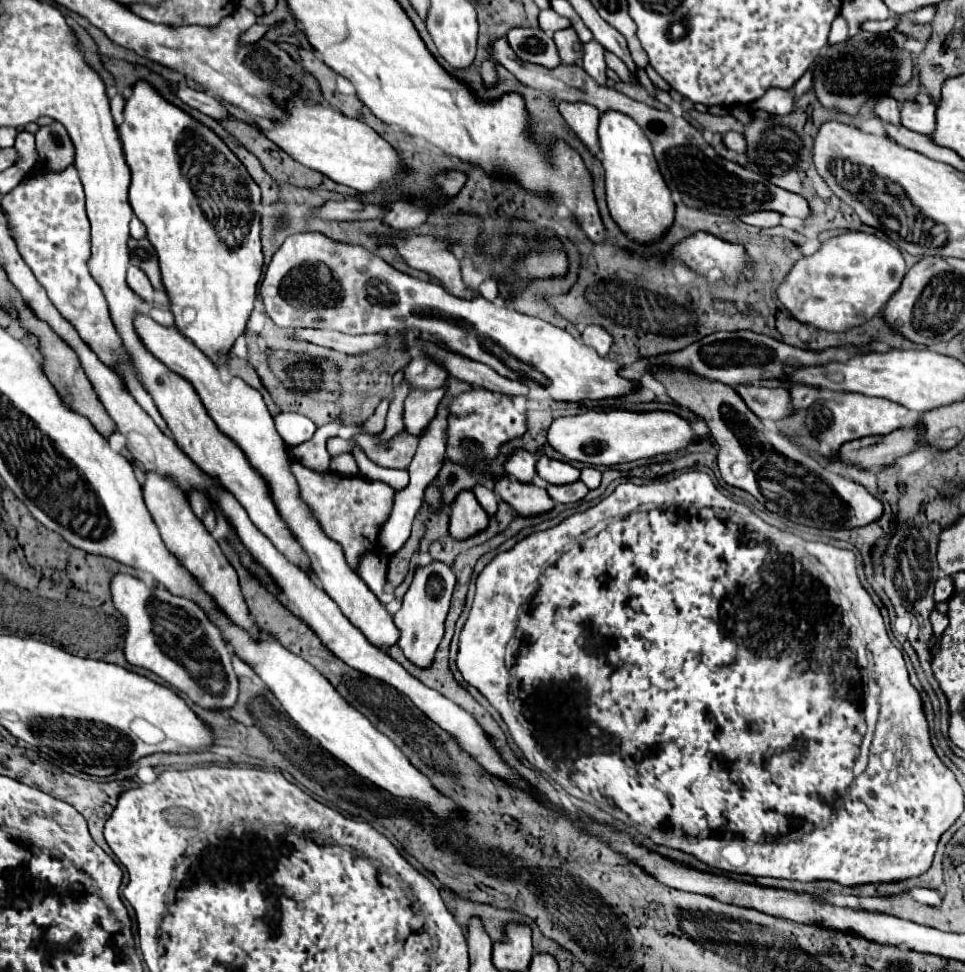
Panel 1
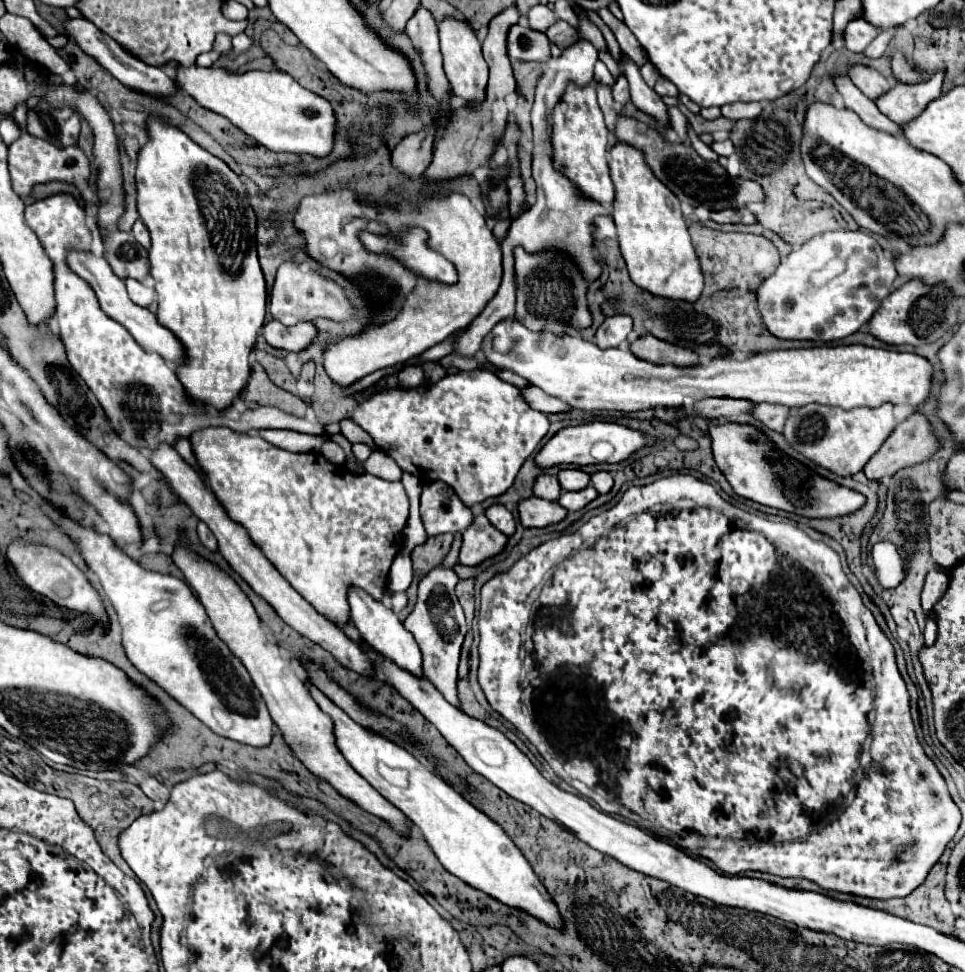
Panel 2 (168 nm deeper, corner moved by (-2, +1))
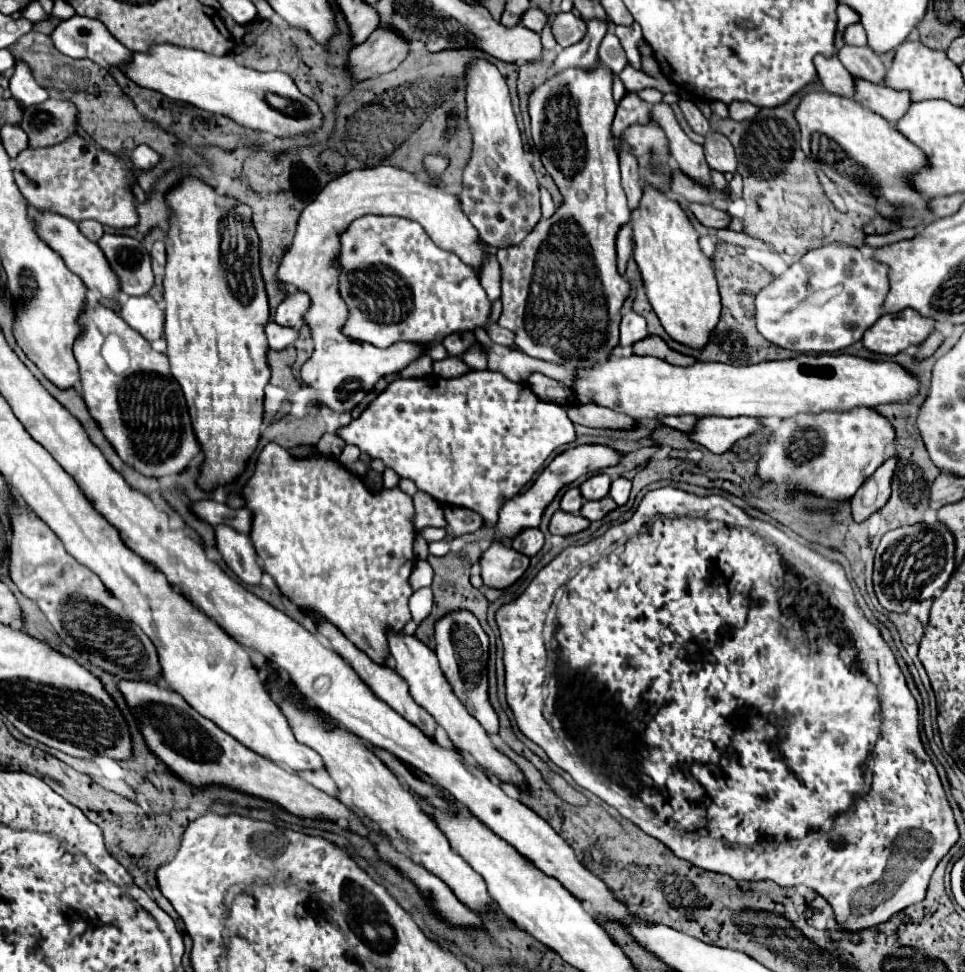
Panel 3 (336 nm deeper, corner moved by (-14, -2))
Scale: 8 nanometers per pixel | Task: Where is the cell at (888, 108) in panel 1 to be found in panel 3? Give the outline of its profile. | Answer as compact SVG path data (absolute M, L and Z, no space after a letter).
M843 45L843 49L837 51L837 57L851 75L859 75L869 81L883 83L883 75L887 71L887 67L879 59L879 55L869 51L869 47Z

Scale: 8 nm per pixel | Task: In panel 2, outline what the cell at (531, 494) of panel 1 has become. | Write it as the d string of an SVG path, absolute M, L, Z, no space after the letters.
M529 496L517 504L519 520L525 528L541 528L549 524L557 524L565 518L567 510L557 502L543 500L537 496Z

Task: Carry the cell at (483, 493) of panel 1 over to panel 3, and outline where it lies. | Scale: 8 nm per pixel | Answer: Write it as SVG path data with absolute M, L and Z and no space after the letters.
M525 529L525 531L521 531L521 533L513 539L511 547L513 547L515 551L523 553L523 555L533 557L533 555L537 555L537 553L541 551L543 541L545 541L545 539L543 539L543 533L541 533L539 529Z

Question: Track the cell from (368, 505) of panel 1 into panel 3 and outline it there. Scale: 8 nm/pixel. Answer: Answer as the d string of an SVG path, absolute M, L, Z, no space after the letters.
M269 443L255 465L255 475L251 477L251 481L247 483L247 487L243 489L243 497L247 501L247 507L253 511L253 531L251 531L251 541L257 549L257 557L263 565L263 571L267 575L273 577L273 581L277 583L279 591L283 597L287 597L293 605L297 605L299 609L303 609L309 615L315 615L321 621L329 621L331 625L335 625L357 649L365 651L375 663L379 665L387 665L391 653L389 653L389 643L387 643L387 633L395 631L401 633L405 623L411 619L409 613L409 597L413 595L413 589L409 585L409 575L413 571L415 565L415 553L413 553L413 539L415 539L415 529L413 529L413 503L411 497L405 495L401 489L383 489L381 493L373 493L371 489L365 487L365 483L361 485L361 479L355 477L353 473L349 473L337 459L295 459L289 455L287 449Z

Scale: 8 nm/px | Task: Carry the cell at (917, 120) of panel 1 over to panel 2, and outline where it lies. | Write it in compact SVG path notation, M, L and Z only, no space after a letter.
M943 72L933 74L927 82L921 82L917 86L897 84L875 104L885 116L903 126L915 120L915 116L919 116L919 112L923 112L923 108L927 108L927 104L941 94L941 82L943 82Z

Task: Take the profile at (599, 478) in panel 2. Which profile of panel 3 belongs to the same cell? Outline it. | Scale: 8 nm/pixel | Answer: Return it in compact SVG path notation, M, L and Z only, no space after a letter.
M619 477L619 479L613 481L611 491L609 491L609 497L621 507L621 505L627 503L627 499L629 499L629 491L631 491L631 481Z

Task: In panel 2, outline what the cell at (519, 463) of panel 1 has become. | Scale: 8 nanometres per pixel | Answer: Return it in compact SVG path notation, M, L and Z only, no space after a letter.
M541 474L541 476L535 478L533 494L539 496L539 498L545 498L545 500L557 500L559 494L561 494L561 486L559 486L559 482L557 482L555 476Z

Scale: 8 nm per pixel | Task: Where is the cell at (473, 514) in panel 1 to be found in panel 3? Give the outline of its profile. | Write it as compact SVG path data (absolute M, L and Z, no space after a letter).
M493 541L491 547L483 553L479 565L481 565L481 577L487 587L507 589L527 571L529 557L517 553L509 545Z

